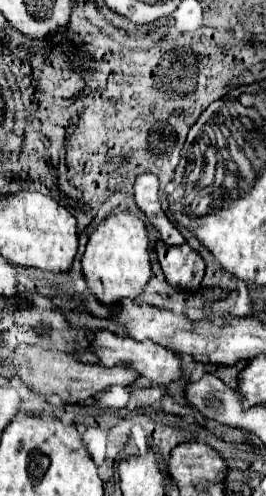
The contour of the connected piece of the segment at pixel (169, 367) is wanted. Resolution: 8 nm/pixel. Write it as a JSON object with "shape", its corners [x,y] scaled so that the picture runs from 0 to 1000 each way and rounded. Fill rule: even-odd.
{"shape":[[[353,667],[338,696],[353,704],[353,716],[398,740],[429,740],[429,736],[504,740],[534,760],[564,764],[586,776],[632,776],[647,768],[684,764],[684,716],[662,708],[617,704],[571,688],[504,688],[496,679],[451,679],[414,667]]]}

